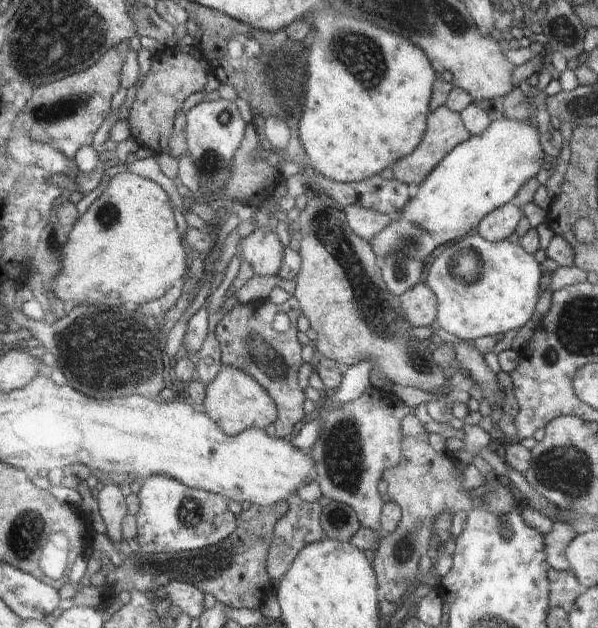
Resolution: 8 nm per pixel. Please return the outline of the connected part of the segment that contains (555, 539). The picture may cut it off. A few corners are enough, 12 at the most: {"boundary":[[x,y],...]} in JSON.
{"boundary":[[554,521],[545,535],[550,568],[572,570],[566,549],[577,536],[575,526]]}

